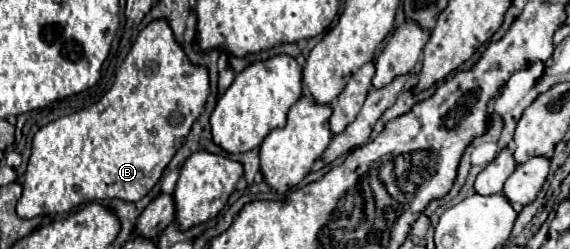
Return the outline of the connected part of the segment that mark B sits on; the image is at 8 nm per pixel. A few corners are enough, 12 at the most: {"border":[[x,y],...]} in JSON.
{"border":[[166,19],[34,135],[18,217],[140,201],[204,109]]}

